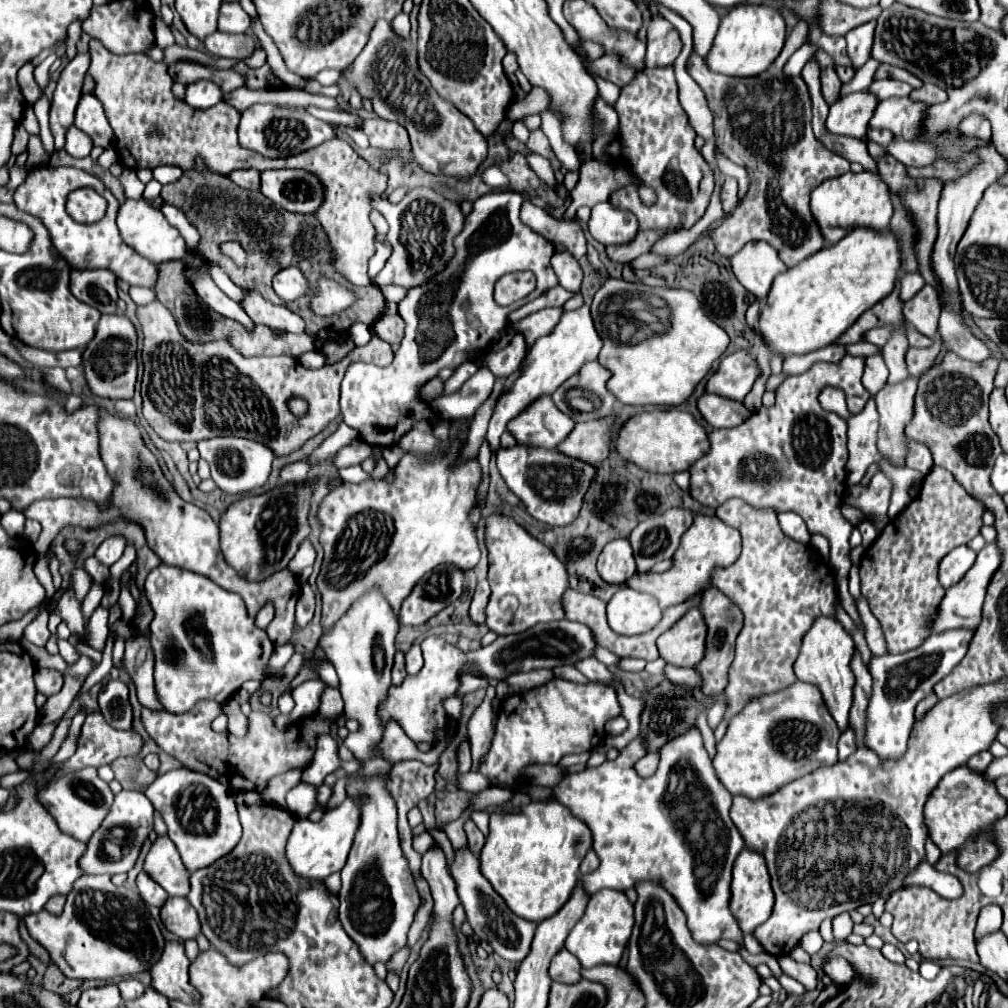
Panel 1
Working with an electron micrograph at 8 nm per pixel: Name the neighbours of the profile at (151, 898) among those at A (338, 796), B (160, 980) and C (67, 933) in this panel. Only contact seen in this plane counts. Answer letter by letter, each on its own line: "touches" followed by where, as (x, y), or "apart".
A: apart
B: apart
C: touches (141, 897)

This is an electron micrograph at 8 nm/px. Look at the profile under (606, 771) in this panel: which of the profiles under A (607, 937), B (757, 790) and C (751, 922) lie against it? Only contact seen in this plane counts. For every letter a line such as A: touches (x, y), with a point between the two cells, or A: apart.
A: touches (606, 888)
B: touches (720, 780)
C: touches (730, 894)

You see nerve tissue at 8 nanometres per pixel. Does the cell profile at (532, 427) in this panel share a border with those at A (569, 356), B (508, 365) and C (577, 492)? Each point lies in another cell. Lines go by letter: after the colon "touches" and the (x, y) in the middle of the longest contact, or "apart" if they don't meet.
A: touches (526, 407)
B: apart
C: touches (537, 445)

